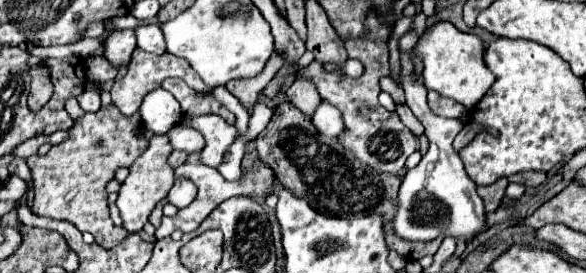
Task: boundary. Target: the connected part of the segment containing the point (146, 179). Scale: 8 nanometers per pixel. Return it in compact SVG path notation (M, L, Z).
M167 134L153 136L149 140L149 148L129 168L131 172L129 172L127 180L121 184L121 190L117 196L117 208L123 214L123 228L127 232L133 232L133 234L141 232L149 220L149 214L157 206L157 202L161 202L169 194L169 190L175 182L175 170L173 170L173 166L167 164L167 158L171 156L171 152L173 152L173 146L171 146Z

